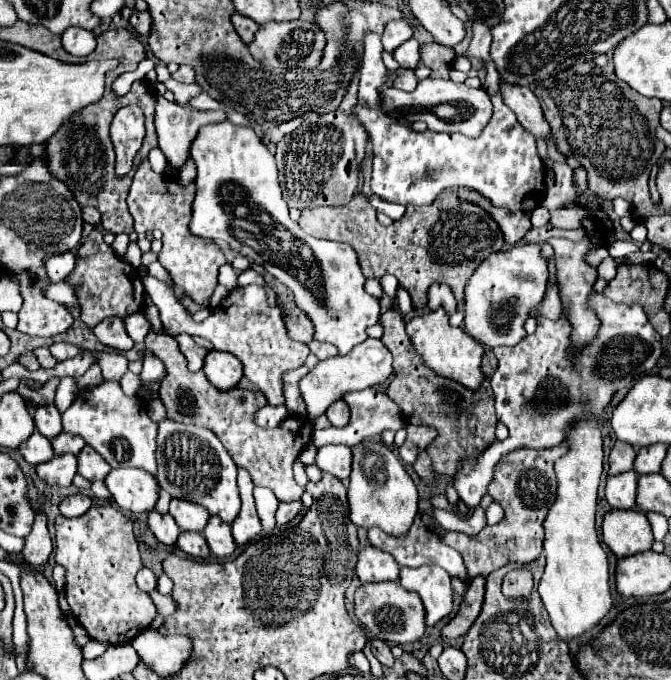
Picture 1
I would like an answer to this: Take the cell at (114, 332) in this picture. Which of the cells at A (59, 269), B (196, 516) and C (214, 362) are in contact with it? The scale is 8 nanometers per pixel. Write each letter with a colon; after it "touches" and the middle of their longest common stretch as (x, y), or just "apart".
A: apart
B: apart
C: apart

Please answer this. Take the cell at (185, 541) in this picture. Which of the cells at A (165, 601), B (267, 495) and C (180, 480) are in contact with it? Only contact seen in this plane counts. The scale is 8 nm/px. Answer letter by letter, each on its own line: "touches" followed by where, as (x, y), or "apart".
A: apart
B: apart
C: apart

